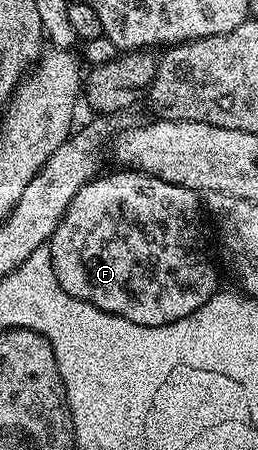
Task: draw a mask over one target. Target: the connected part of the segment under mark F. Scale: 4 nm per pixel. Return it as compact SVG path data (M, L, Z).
M119 171L123 173L111 173L100 175L94 181L83 187L69 203L61 223L56 227L54 235L49 242L51 247L51 266L55 269L57 283L71 297L81 299L85 303L93 303L101 311L111 313L115 317L124 317L138 325L168 325L177 319L185 319L185 315L193 315L197 307L201 307L220 288L219 273L211 262L209 254L203 250L203 213L200 194L193 189L186 189L173 183L165 183L160 177L151 177L147 173L138 171Z

